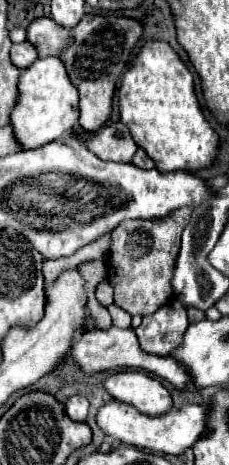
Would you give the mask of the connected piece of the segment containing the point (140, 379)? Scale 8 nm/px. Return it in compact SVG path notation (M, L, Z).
M116 372L104 382L104 388L112 398L138 408L142 414L160 416L174 408L172 396L160 384L160 380L144 372Z

